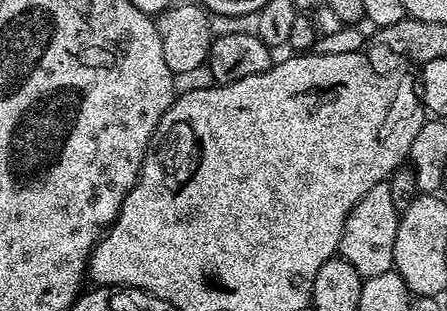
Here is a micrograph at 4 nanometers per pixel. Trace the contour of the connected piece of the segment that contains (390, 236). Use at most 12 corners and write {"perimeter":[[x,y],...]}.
{"perimeter":[[378,182],[345,220],[338,257],[360,276],[393,269],[400,213]]}

